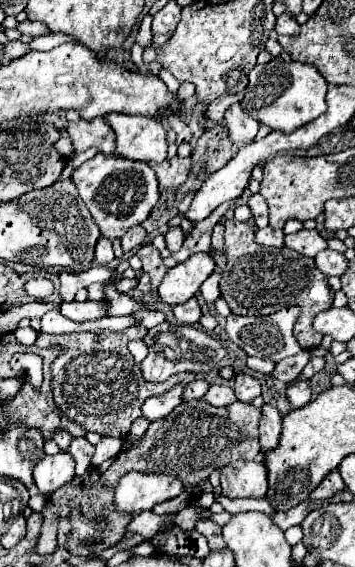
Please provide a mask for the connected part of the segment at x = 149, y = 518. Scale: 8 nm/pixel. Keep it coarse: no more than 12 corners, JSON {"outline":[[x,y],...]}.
{"outline":[[144,511],[130,523],[128,533],[152,539],[164,521],[176,515],[156,515]]}

